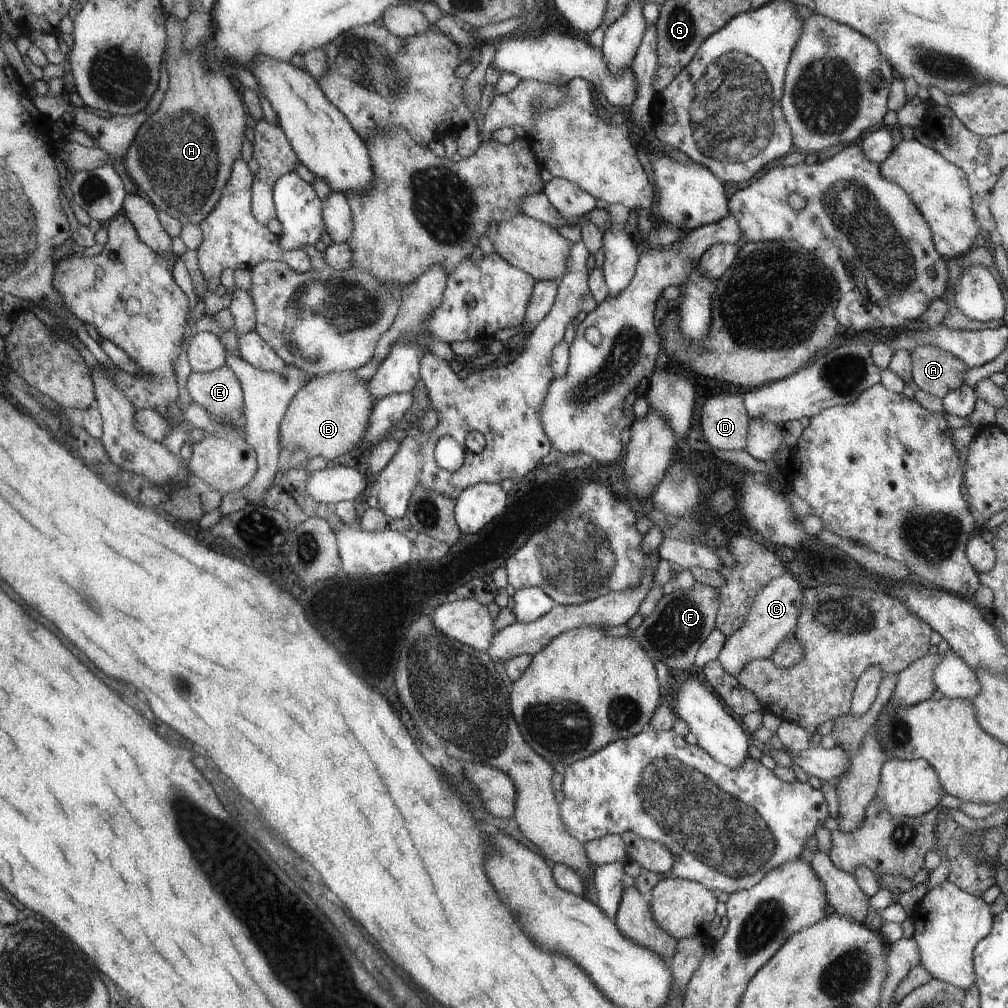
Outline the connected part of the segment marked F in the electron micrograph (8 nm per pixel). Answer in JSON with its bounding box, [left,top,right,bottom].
[630,581,718,671]

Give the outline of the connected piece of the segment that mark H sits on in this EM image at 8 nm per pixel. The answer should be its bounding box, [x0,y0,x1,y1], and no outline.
[122,16,246,226]

